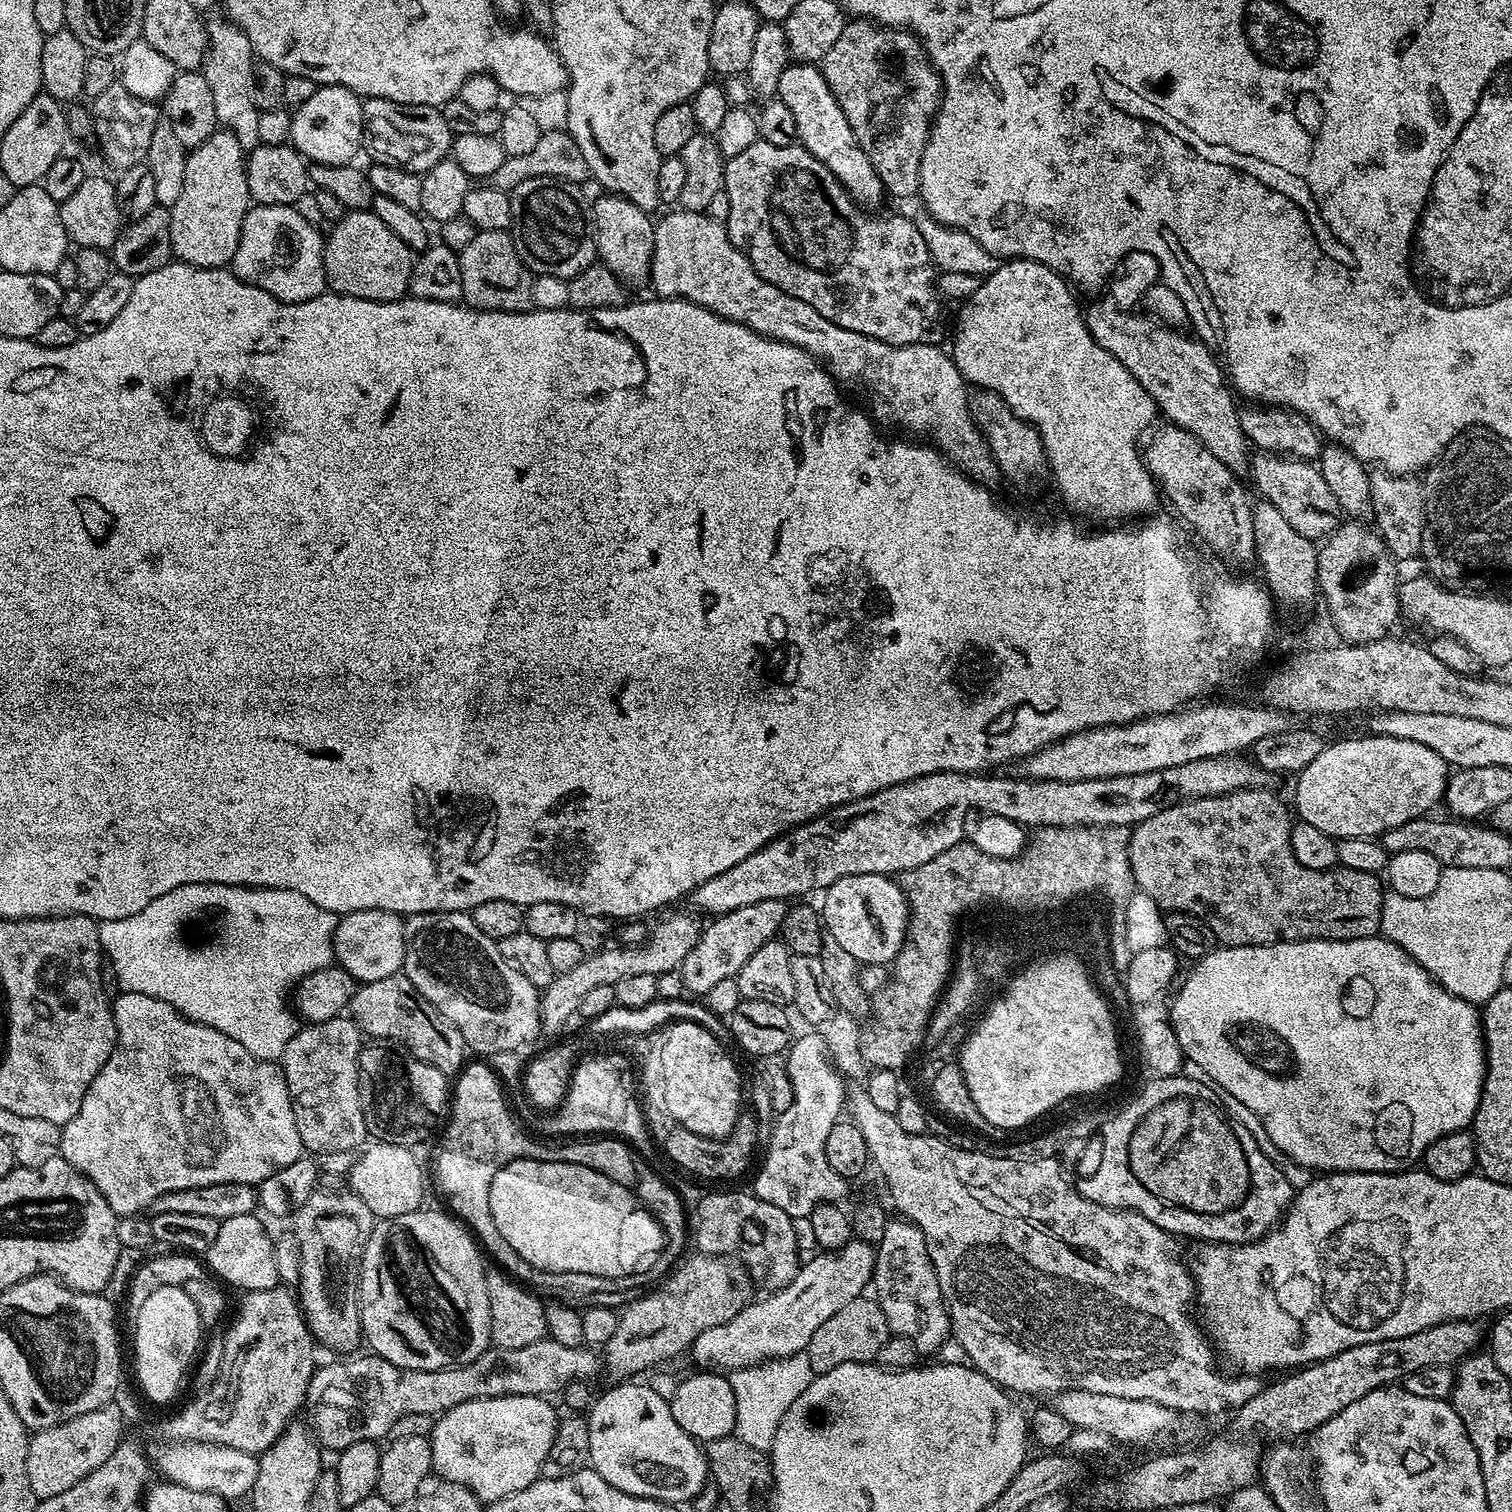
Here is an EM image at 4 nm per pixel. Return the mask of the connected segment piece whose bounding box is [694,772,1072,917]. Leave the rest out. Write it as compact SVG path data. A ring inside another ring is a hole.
M932 772L928 776L919 776L913 780L903 780L901 784L891 784L864 796L813 816L798 824L781 831L779 836L763 844L757 852L742 858L733 868L710 878L705 884L695 889L696 904L704 912L712 912L713 917L723 916L725 912L733 912L742 906L750 906L767 900L787 901L792 898L804 898L807 892L829 888L838 878L861 876L878 872L881 874L903 874L914 868L921 868L938 854L942 854L954 844L961 843L960 816L968 812L968 808L988 808L991 815L1012 820L1021 826L1054 827L1052 820L1064 820L1064 800L1068 800L1068 792L1072 788L1060 788L1062 780L1006 780L988 774L968 774L959 772Z

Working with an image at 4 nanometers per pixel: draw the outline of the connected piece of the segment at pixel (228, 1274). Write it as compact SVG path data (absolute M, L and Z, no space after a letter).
M259 1215L239 1216L220 1221L218 1238L207 1250L208 1264L228 1284L244 1292L257 1292L263 1288L274 1288L278 1284L278 1275L273 1252L273 1237L264 1229Z

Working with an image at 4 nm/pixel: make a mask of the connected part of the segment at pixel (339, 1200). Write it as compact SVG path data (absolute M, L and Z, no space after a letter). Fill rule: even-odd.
M332 1192L325 1200L319 1200L319 1195L314 1194L295 1213L294 1231L301 1248L298 1303L315 1343L332 1352L352 1352L362 1344L358 1273L360 1260L364 1257L364 1247L368 1244L374 1227L374 1217L370 1206L366 1206L366 1202L362 1202L359 1196L352 1194L349 1197L347 1200L342 1193Z

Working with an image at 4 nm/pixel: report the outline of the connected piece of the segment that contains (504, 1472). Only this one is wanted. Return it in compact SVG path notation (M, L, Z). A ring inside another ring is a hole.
M495 1396L493 1400L471 1400L454 1406L433 1423L432 1467L435 1475L465 1484L482 1502L500 1500L530 1486L541 1475L540 1467L552 1452L558 1412L539 1396Z

